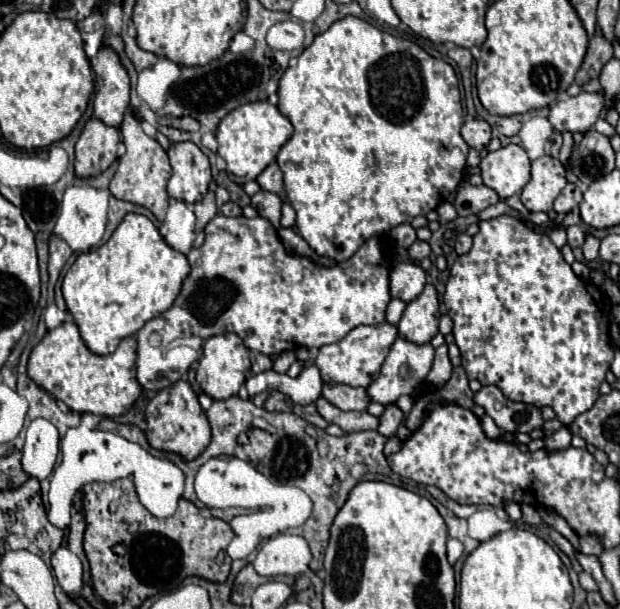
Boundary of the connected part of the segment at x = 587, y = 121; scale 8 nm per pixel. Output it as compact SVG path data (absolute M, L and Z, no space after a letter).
M580 92L568 100L558 100L550 108L550 122L554 130L588 132L604 110L604 92Z

